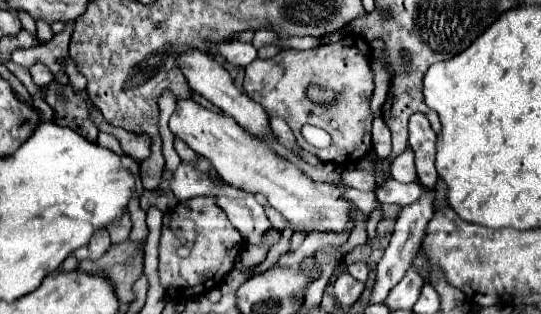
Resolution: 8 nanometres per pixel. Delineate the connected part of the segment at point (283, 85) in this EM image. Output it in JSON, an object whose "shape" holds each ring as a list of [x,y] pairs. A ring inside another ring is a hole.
{"shape":[[[347,34],[341,42],[337,44],[325,44],[325,46],[317,46],[317,48],[311,48],[311,50],[281,50],[279,54],[275,54],[273,58],[267,58],[267,60],[253,60],[247,68],[245,68],[245,92],[251,100],[259,102],[267,112],[275,112],[277,116],[281,116],[285,122],[289,125],[289,128],[293,130],[295,138],[297,138],[297,144],[305,150],[307,142],[305,138],[301,136],[301,128],[305,124],[311,124],[311,126],[319,126],[323,130],[329,132],[331,136],[331,146],[329,148],[315,148],[309,144],[307,152],[315,154],[319,160],[323,162],[331,162],[331,164],[339,164],[339,166],[347,166],[351,164],[355,158],[361,158],[365,156],[367,152],[371,152],[373,144],[371,144],[371,124],[373,124],[373,112],[369,108],[369,100],[371,100],[371,94],[373,94],[373,74],[371,74],[371,48],[369,44],[365,42],[363,36],[359,34]],[[309,84],[319,84],[321,88],[329,88],[329,90],[335,90],[337,92],[337,102],[335,106],[331,106],[331,110],[323,110],[321,106],[315,106],[311,102],[307,102],[307,96],[305,96],[305,90]]]}

